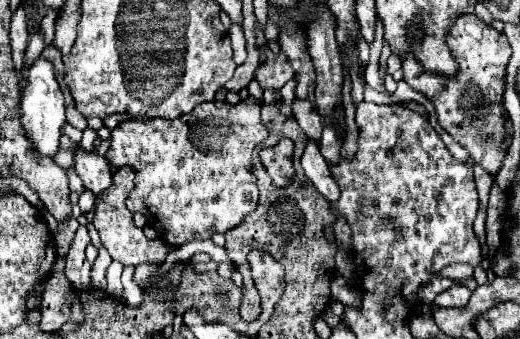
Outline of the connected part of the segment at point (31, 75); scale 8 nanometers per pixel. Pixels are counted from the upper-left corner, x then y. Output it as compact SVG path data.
M38 58L36 64L24 72L26 78L26 88L22 90L22 102L20 102L20 112L22 112L22 128L24 134L28 136L28 140L32 142L34 150L40 156L54 156L60 150L60 134L62 134L62 126L66 122L66 114L64 114L64 96L58 88L58 82L54 78L52 72L52 62Z

